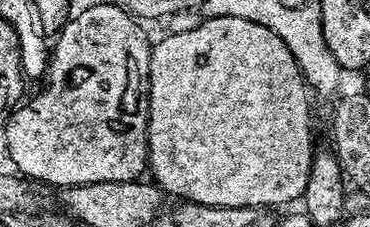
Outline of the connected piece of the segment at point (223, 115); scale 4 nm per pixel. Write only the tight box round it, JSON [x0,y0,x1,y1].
[148,16,316,208]

